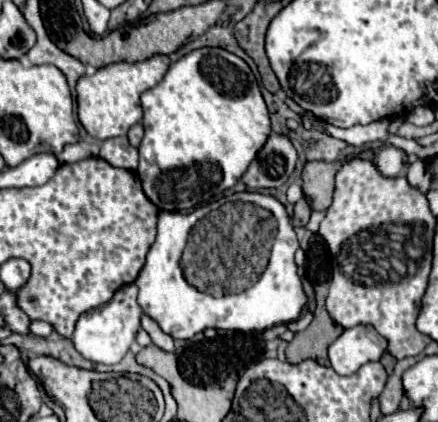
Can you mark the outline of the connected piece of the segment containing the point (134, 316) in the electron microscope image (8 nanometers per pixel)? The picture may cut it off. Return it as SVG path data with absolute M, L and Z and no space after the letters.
M128 284L122 286L114 298L98 308L92 308L80 316L76 322L76 330L72 336L74 348L90 362L102 362L102 364L116 364L124 358L124 354L130 350L130 344L136 338L136 332L140 330L140 316L142 308L136 302L136 286Z

